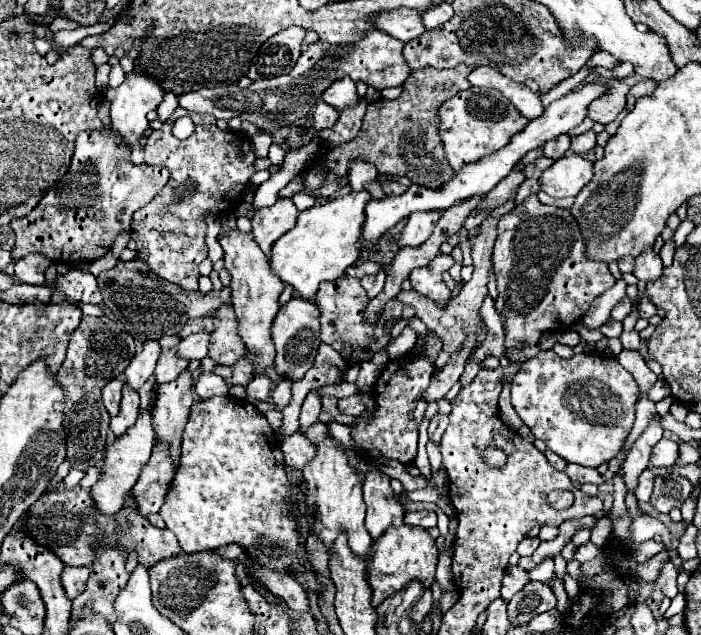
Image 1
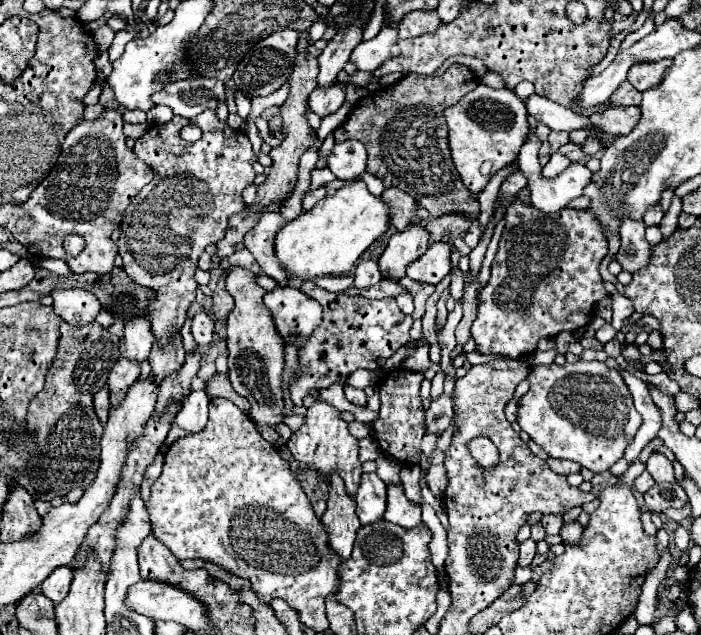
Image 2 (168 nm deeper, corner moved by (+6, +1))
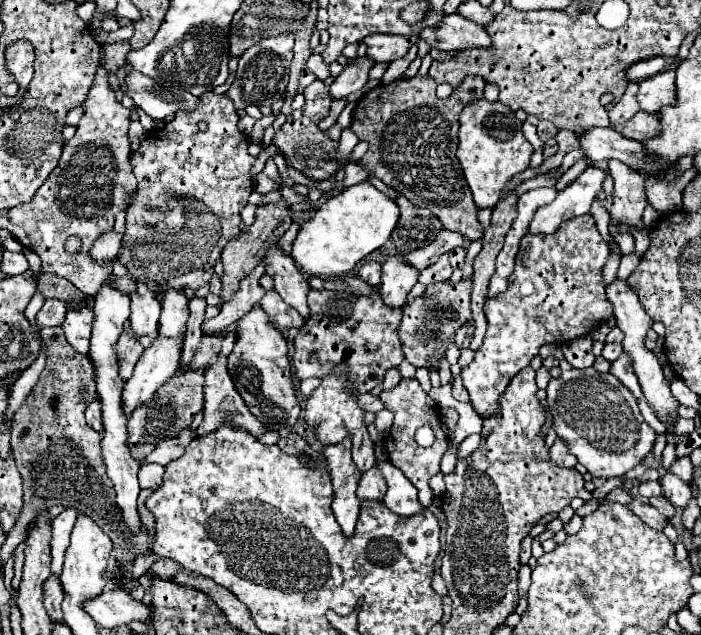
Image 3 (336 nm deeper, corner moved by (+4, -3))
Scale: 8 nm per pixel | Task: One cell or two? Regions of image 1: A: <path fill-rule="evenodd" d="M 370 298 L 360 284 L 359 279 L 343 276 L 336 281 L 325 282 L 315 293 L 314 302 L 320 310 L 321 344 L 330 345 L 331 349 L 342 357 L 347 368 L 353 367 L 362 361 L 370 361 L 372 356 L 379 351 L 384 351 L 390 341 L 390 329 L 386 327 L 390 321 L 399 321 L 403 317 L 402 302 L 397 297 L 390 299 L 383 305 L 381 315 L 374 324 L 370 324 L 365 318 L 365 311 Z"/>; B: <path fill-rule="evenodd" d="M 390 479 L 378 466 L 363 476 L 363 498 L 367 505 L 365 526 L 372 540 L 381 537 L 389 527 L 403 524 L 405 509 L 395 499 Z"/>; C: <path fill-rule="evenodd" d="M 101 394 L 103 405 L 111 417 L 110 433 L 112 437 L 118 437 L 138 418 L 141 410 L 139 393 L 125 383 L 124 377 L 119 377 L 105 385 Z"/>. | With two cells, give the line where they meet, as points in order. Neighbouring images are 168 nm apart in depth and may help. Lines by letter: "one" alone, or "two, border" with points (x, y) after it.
A: one
B: one
C: two, border (124, 382), (121, 387), (119, 411), (111, 418)

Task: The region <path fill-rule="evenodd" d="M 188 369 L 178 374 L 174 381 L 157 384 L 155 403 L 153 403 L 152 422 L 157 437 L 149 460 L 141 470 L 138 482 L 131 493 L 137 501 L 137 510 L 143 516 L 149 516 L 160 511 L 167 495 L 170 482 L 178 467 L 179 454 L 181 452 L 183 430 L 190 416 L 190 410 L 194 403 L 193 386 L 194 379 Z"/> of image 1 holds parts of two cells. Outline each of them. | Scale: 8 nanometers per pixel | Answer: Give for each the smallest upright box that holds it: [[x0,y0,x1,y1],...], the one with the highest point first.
[[152,369,194,467],[131,440,174,516]]

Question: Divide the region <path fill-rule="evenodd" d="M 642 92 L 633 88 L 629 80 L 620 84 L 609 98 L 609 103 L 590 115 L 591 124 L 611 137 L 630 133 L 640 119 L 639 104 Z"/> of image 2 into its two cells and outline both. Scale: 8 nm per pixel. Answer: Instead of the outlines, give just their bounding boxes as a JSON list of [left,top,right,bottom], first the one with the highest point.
[[609,80,642,106],[590,103,640,137]]

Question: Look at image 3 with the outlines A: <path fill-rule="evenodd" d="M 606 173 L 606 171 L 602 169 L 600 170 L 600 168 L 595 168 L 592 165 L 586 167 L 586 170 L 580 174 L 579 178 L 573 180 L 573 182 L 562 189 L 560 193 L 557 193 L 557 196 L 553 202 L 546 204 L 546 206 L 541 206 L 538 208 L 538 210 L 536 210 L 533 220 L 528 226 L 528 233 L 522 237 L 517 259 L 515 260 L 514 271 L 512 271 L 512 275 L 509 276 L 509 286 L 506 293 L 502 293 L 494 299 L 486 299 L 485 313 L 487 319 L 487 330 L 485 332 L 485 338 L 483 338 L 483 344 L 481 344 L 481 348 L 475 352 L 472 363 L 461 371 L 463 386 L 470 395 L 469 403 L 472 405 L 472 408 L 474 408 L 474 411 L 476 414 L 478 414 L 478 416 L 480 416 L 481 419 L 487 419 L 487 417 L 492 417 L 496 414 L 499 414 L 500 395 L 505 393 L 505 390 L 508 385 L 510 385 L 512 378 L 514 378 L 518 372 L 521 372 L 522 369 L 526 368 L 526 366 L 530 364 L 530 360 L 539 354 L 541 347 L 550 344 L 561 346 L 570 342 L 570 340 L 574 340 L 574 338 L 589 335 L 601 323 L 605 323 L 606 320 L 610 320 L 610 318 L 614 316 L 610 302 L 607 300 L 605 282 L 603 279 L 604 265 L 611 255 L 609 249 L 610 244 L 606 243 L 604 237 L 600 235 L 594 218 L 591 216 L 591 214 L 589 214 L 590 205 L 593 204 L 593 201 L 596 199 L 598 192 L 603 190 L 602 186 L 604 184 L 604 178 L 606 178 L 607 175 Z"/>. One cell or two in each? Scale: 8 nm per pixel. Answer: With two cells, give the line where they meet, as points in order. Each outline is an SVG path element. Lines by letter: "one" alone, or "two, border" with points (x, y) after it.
A: two, border (588, 213), (566, 219), (553, 233), (528, 233)

